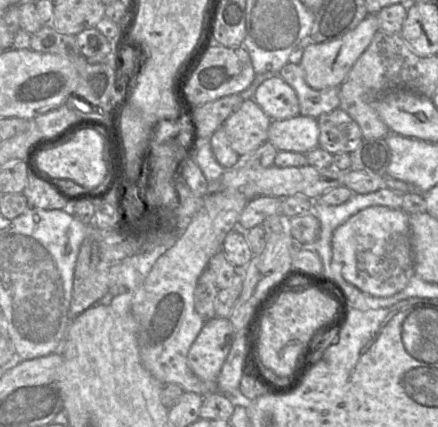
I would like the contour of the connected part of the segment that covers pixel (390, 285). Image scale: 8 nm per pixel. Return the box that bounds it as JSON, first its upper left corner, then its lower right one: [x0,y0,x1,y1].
[332,206,414,297]

